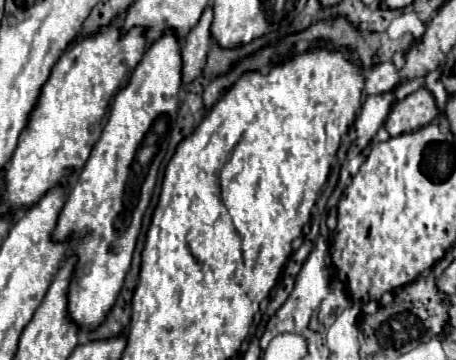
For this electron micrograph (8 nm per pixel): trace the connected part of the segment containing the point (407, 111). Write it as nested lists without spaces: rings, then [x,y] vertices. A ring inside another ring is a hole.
[[[421,88],[409,94],[407,98],[395,102],[385,122],[385,130],[389,132],[389,136],[417,132],[419,128],[431,124],[437,114],[439,110],[435,106],[433,96],[425,88]]]

